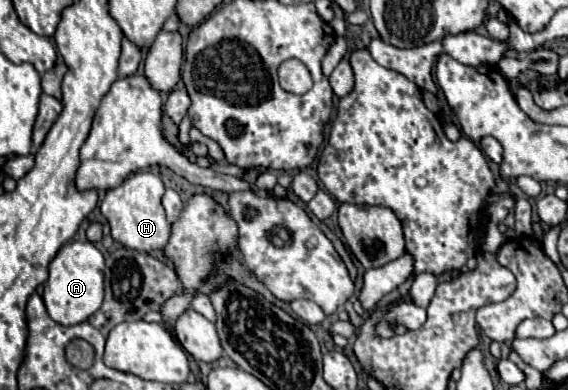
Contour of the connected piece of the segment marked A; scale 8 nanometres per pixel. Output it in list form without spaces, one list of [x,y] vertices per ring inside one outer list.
[[[89,241],[65,243],[49,265],[49,279],[43,291],[43,303],[53,321],[61,325],[77,325],[87,321],[103,301],[103,253]]]

